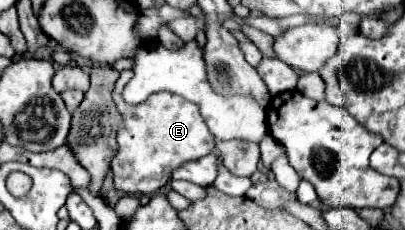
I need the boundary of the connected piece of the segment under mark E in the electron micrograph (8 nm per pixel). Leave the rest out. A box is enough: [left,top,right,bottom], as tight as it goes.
[111,69,215,196]

